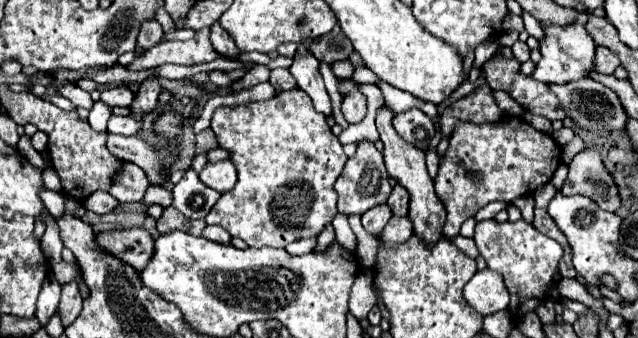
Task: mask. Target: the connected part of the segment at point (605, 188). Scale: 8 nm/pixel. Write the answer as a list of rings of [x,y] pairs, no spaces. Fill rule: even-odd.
[[[582,150],[568,166],[568,178],[562,186],[562,194],[582,194],[592,198],[602,210],[616,212],[620,206],[618,188],[602,164],[602,158],[594,150]]]

